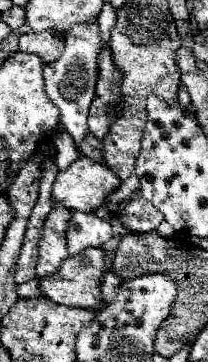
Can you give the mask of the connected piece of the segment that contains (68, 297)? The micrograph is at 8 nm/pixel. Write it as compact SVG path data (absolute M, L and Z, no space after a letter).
M91 247L91 249L85 249L73 257L67 257L63 263L61 263L61 273L57 273L57 277L51 277L51 281L41 281L41 291L45 297L49 297L51 301L57 301L61 305L69 305L69 307L85 307L85 309L91 309L91 311L97 311L101 309L101 293L103 293L103 301L111 303L113 299L117 299L117 289L121 283L119 277L111 271L105 273L103 277L103 271L105 271L105 251L99 249L99 247Z

